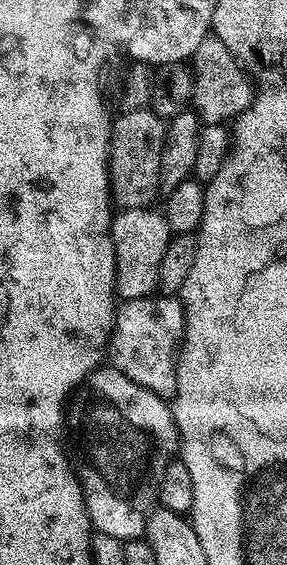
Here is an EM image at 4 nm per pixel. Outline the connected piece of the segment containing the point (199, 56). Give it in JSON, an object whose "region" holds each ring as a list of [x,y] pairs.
{"region":[[[209,34],[193,54],[190,67],[194,78],[194,108],[204,124],[224,124],[235,121],[250,105],[254,84],[236,55],[214,34]]]}

